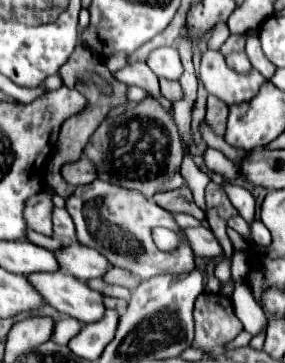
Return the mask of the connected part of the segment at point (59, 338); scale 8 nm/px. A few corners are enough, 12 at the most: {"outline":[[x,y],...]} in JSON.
{"outline":[[62,319],[54,325],[52,341],[68,345],[80,331],[80,323]]}

